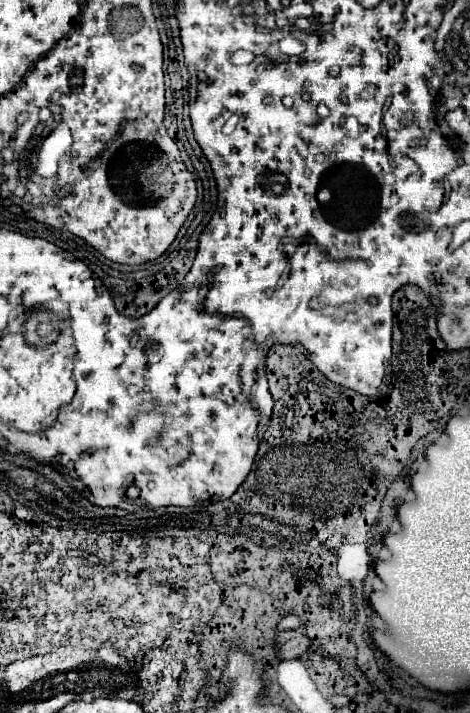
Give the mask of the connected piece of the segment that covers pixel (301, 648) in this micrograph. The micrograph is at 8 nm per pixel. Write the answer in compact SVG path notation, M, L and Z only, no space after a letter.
M299 630L279 632L279 634L275 636L275 644L277 644L277 656L279 656L281 660L299 658L299 656L309 648L307 636L303 636Z

